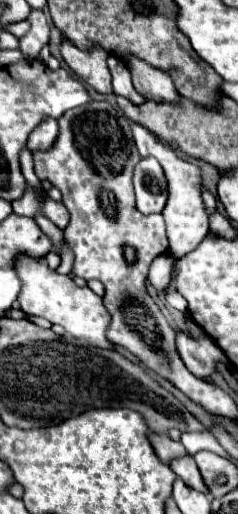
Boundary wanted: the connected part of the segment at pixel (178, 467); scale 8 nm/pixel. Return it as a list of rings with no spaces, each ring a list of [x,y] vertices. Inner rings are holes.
[[[182,456],[182,458],[174,458],[170,462],[170,468],[188,484],[192,486],[194,490],[200,490],[206,494],[206,486],[204,486],[204,480],[200,476],[200,470],[196,466],[196,462],[192,462],[192,456]]]

